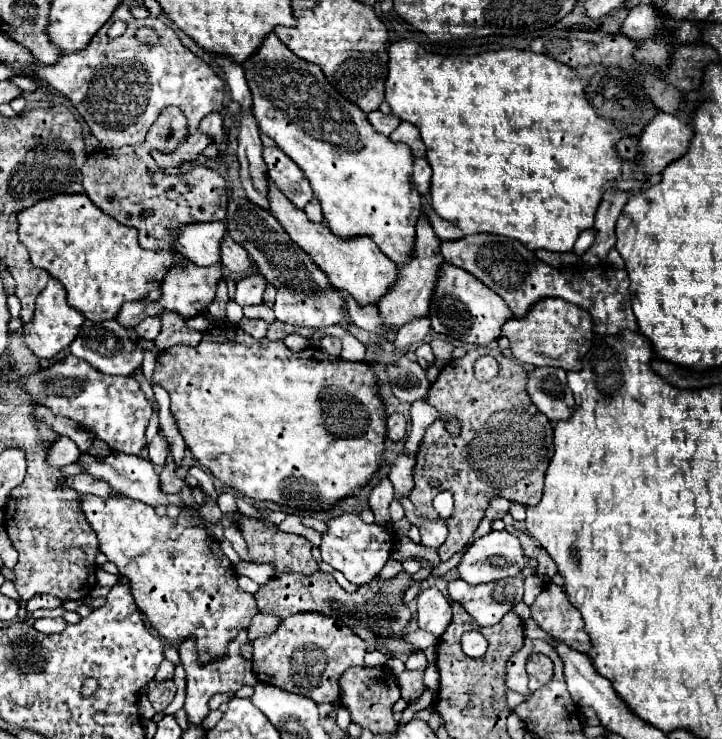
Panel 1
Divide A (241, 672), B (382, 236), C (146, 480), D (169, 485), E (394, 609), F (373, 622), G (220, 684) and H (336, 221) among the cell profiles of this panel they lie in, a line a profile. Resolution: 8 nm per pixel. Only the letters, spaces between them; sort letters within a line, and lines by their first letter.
A G
B H
C
D
E F

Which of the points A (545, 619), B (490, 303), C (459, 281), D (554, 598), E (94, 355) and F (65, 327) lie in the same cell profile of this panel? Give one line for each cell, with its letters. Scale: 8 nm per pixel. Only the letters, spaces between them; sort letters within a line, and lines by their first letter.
A D
B C
E
F

